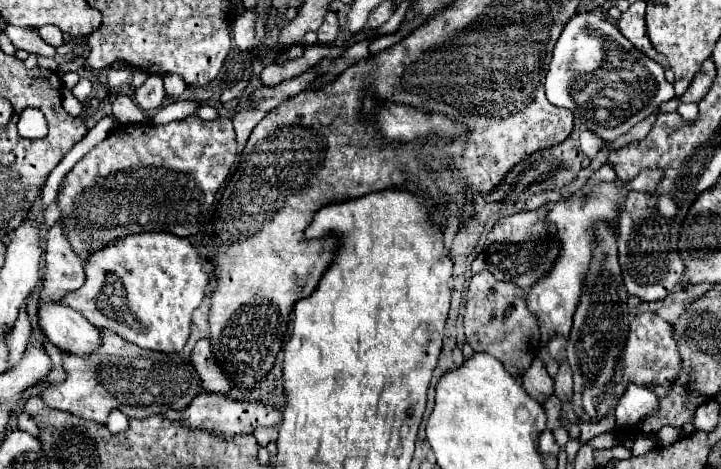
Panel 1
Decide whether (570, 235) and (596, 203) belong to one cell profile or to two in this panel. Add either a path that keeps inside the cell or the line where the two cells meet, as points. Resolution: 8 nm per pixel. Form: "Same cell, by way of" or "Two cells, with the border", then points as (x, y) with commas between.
Same cell, by way of (582, 221)

